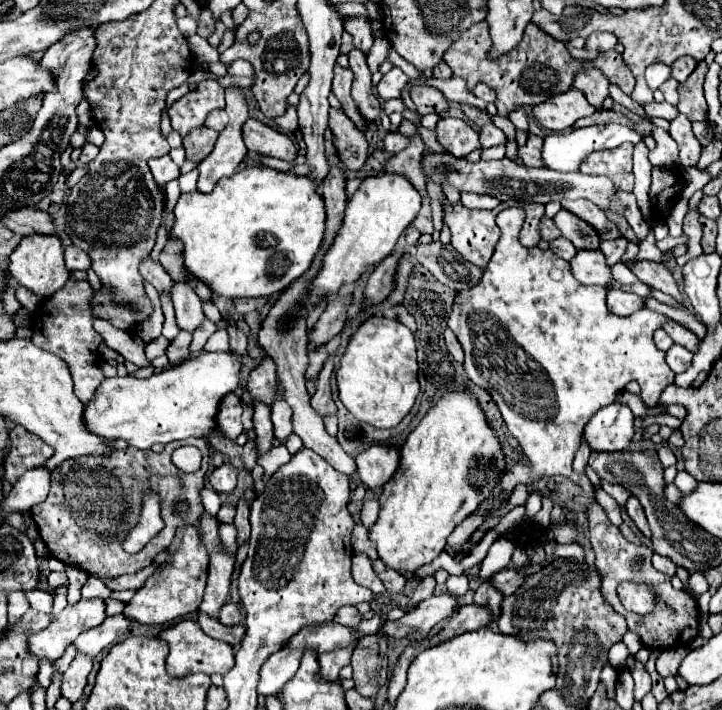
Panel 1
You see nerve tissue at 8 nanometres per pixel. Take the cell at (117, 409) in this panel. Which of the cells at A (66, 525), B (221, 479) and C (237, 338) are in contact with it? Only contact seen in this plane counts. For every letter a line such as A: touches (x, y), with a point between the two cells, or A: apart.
A: touches (185, 439)
B: apart
C: touches (234, 353)

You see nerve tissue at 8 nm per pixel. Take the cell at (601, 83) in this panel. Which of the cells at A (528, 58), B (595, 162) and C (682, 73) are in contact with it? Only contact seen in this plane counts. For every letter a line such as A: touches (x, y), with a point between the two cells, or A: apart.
A: touches (592, 68)
B: apart
C: apart

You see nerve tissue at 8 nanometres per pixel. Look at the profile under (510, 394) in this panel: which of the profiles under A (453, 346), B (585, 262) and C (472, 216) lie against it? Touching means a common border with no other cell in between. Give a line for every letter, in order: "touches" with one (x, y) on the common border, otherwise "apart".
A: touches (458, 341)
B: touches (582, 282)
C: touches (497, 241)

